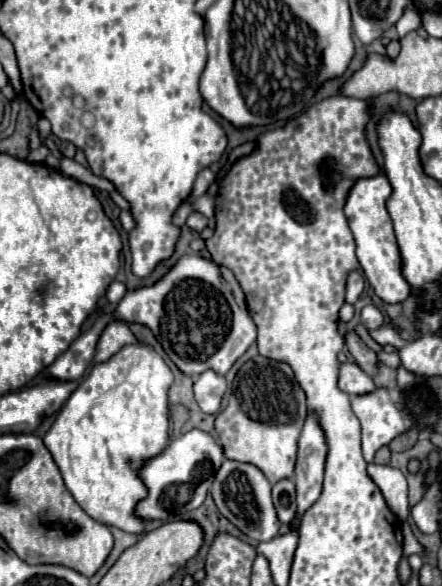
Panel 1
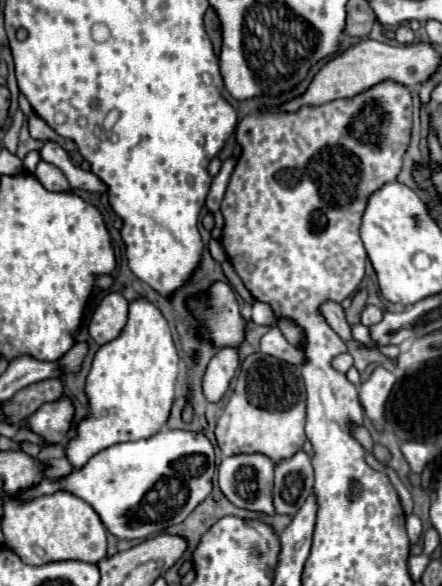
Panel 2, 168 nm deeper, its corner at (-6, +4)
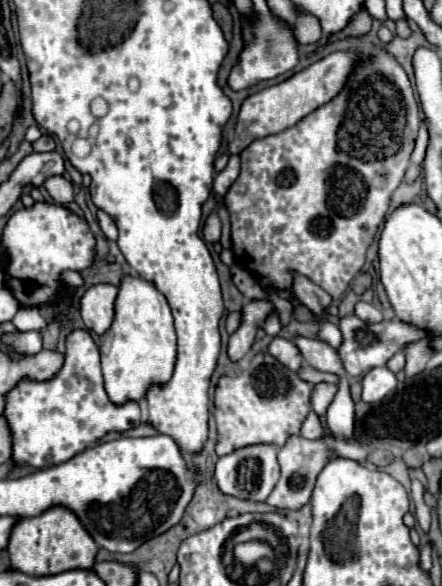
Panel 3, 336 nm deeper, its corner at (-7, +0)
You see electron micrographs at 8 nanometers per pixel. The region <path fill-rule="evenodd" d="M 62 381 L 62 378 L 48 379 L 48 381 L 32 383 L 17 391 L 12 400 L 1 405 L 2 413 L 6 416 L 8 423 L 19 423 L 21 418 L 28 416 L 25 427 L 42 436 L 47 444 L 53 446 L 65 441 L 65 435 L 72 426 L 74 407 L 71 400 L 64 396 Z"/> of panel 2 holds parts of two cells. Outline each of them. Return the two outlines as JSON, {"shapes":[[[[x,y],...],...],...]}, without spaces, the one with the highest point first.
{"shapes":[[[[62,378],[48,379],[48,381],[32,383],[17,391],[12,400],[1,405],[2,413],[6,416],[8,423],[19,423],[21,418],[32,415],[41,405],[52,403],[64,396],[62,381]]],[[[61,396],[57,401],[45,403],[28,416],[25,427],[42,436],[51,446],[65,441],[65,435],[72,426],[74,407],[71,400]]]]}

